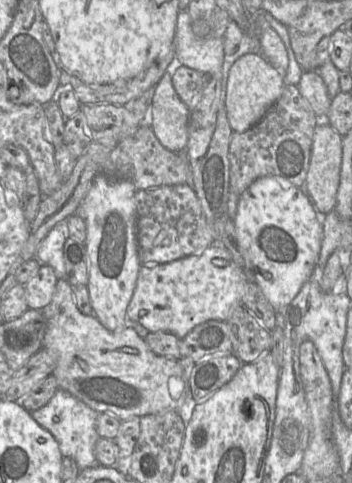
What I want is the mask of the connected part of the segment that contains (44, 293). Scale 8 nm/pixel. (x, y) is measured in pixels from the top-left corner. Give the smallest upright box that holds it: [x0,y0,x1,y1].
[24,265,58,310]

